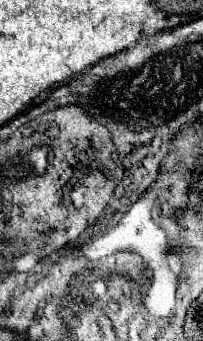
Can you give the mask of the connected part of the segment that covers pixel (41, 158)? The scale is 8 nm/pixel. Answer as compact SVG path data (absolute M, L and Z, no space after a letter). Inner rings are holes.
M39 147L39 149L33 149L29 153L35 175L41 175L45 171L45 167L47 167L47 151L49 151L49 147Z

